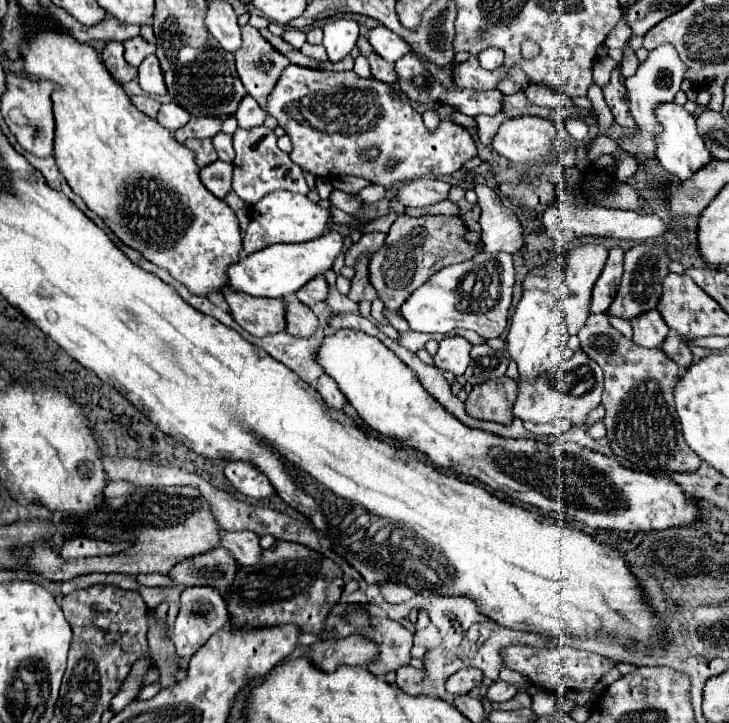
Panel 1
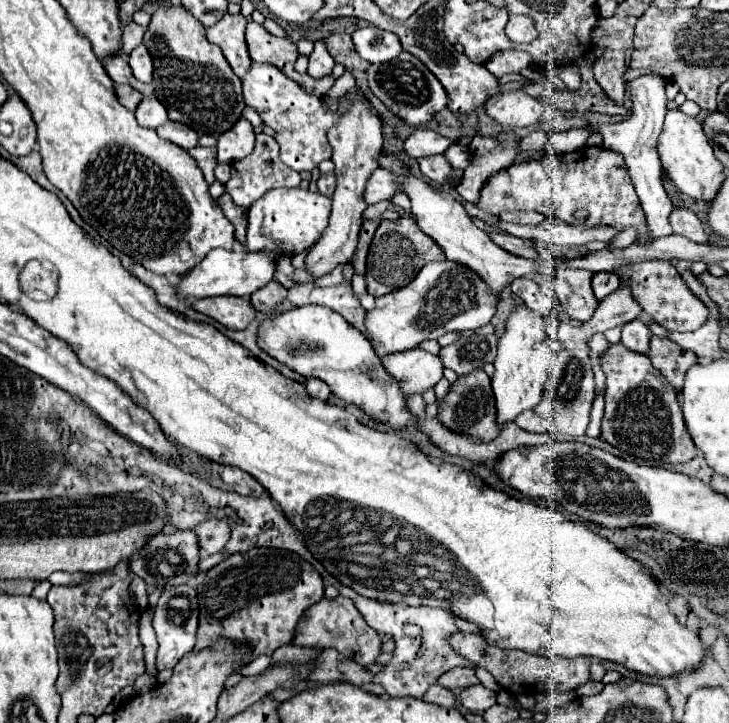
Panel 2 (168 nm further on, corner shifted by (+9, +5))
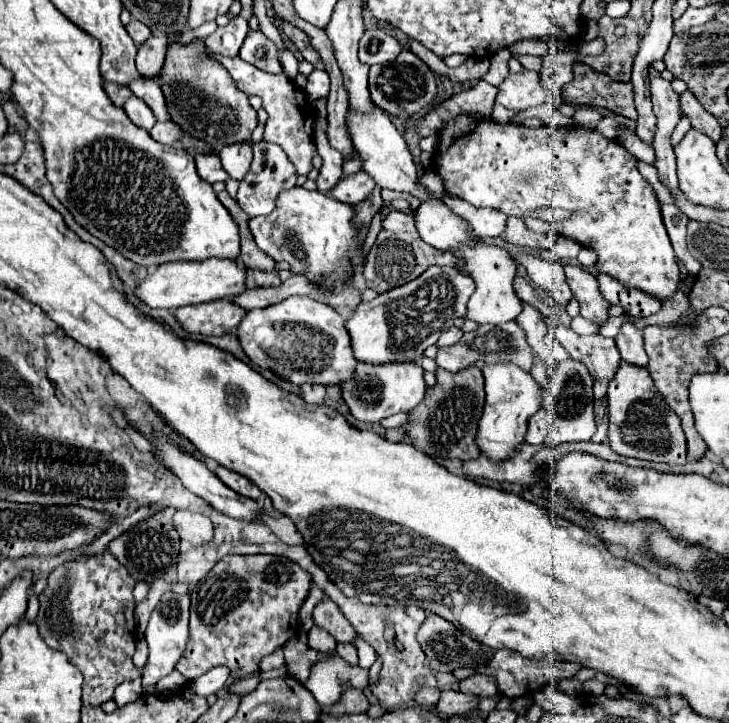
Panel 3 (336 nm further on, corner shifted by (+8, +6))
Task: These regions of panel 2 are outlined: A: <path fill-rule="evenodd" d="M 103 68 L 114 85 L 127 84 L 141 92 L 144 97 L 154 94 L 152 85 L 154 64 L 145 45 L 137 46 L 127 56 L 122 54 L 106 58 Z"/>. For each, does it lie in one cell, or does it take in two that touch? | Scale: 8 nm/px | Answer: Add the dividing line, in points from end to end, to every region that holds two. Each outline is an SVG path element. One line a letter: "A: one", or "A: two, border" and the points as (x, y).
A: two, border (127, 56), (127, 63), (131, 72), (141, 81), (151, 83)

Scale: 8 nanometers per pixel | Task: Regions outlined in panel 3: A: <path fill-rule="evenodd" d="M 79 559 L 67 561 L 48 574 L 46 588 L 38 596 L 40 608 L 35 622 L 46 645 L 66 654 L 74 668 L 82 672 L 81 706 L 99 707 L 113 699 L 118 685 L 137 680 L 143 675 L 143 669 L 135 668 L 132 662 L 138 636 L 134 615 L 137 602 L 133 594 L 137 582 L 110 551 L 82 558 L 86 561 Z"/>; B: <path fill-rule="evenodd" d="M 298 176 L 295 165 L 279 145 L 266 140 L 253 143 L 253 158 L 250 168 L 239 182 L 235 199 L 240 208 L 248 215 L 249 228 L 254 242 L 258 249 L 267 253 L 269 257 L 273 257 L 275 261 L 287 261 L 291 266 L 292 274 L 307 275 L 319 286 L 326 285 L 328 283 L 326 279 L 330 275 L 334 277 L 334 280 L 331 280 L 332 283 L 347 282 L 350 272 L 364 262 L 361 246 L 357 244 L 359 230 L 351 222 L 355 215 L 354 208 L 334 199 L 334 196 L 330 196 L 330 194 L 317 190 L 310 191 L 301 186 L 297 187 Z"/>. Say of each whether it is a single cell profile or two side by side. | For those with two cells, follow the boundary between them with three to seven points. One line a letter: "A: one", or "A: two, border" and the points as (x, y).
A: one
B: two, border (295, 186), (284, 189), (276, 197), (272, 210), (267, 214), (249, 218)

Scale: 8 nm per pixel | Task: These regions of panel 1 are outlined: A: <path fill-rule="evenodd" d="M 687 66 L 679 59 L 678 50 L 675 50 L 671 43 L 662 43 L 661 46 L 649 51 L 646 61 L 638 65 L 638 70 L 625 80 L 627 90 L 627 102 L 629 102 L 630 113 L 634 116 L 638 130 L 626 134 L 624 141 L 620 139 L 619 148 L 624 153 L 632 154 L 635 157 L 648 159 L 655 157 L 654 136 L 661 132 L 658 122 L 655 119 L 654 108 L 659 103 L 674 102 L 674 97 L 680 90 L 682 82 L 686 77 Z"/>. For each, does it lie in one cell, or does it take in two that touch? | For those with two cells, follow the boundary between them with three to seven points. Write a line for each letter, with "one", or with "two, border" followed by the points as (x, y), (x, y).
A: one

